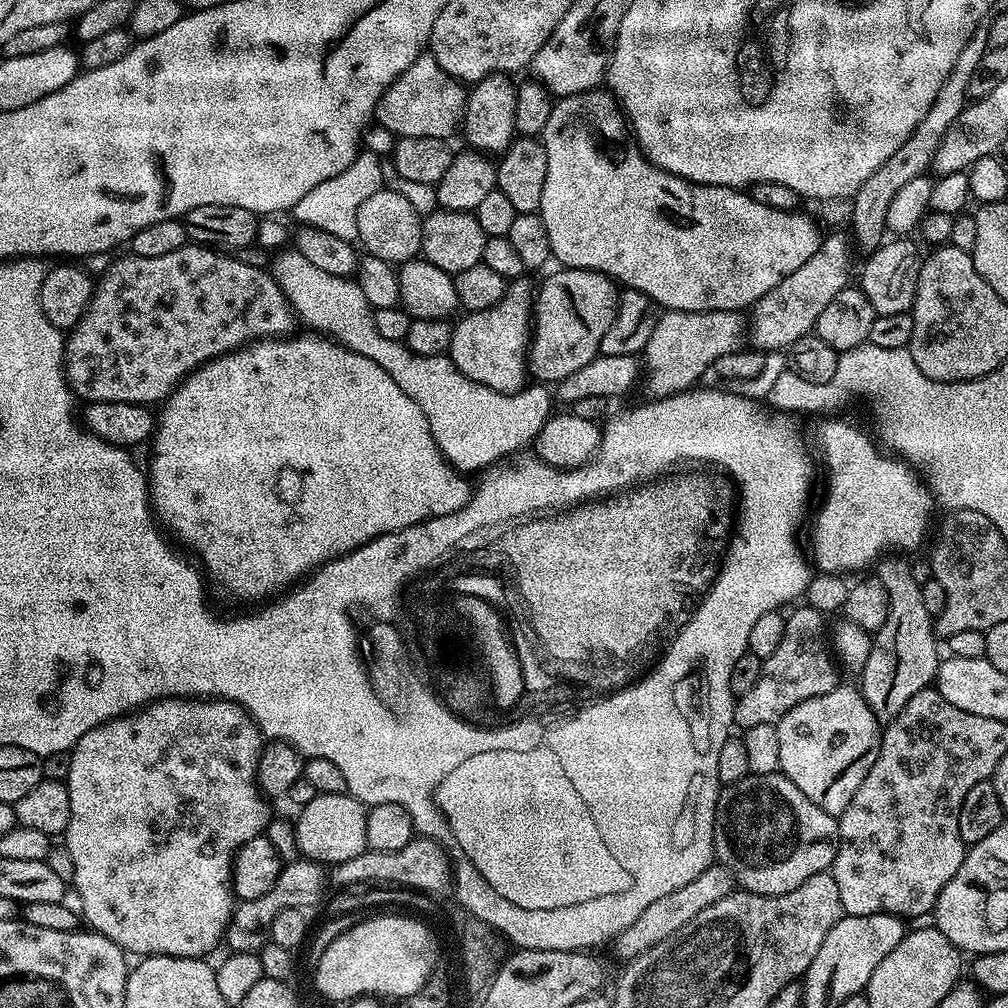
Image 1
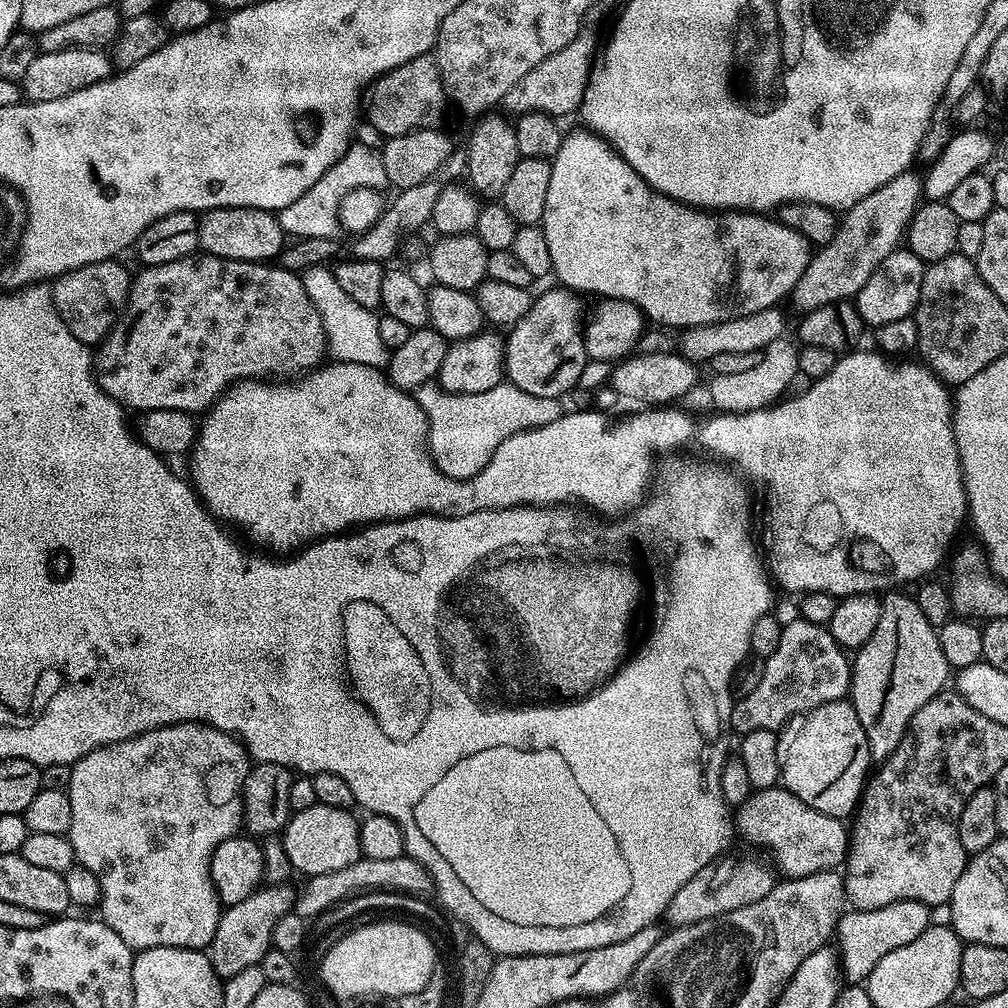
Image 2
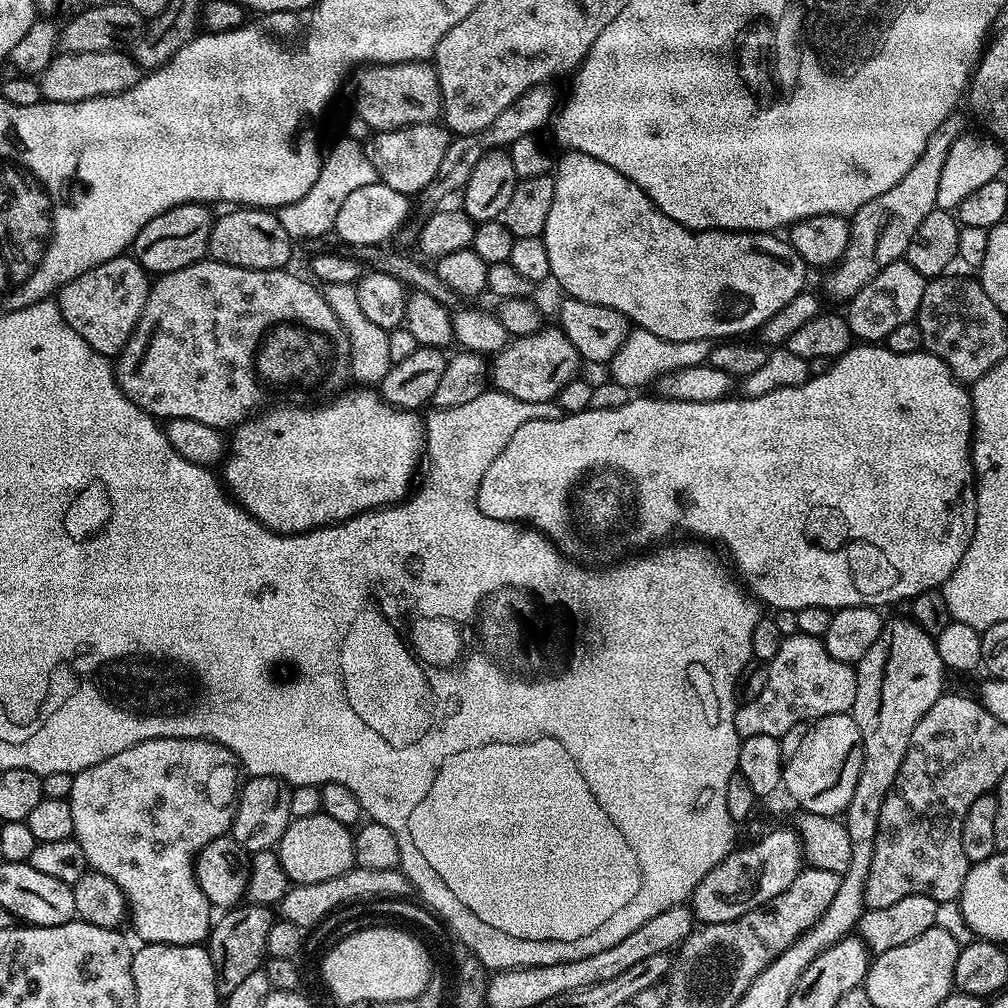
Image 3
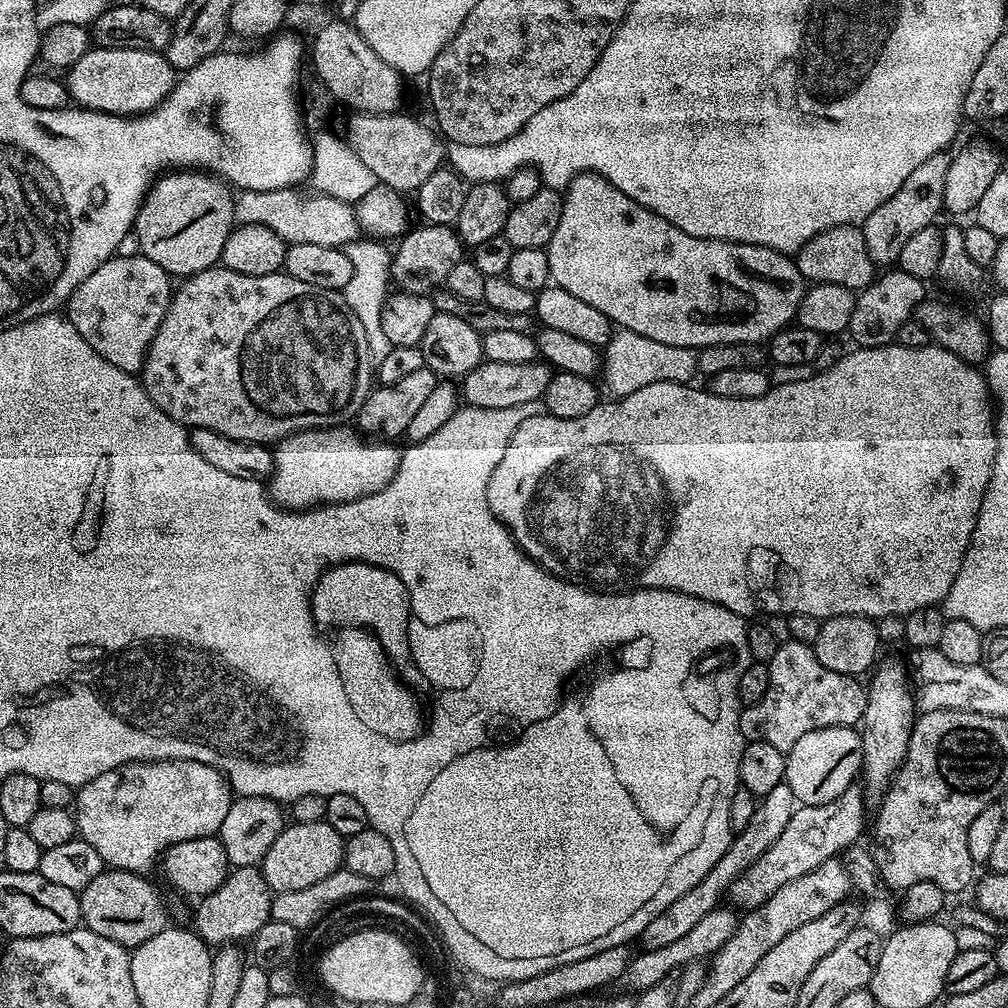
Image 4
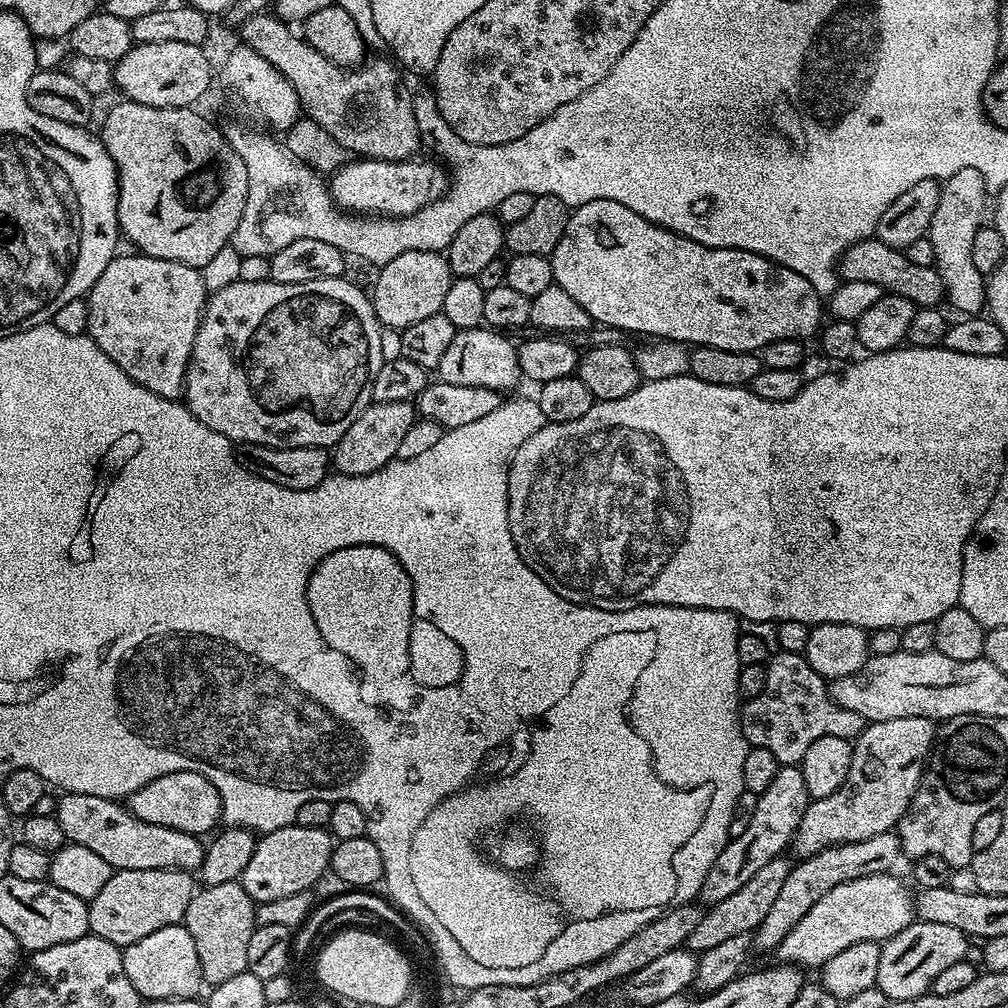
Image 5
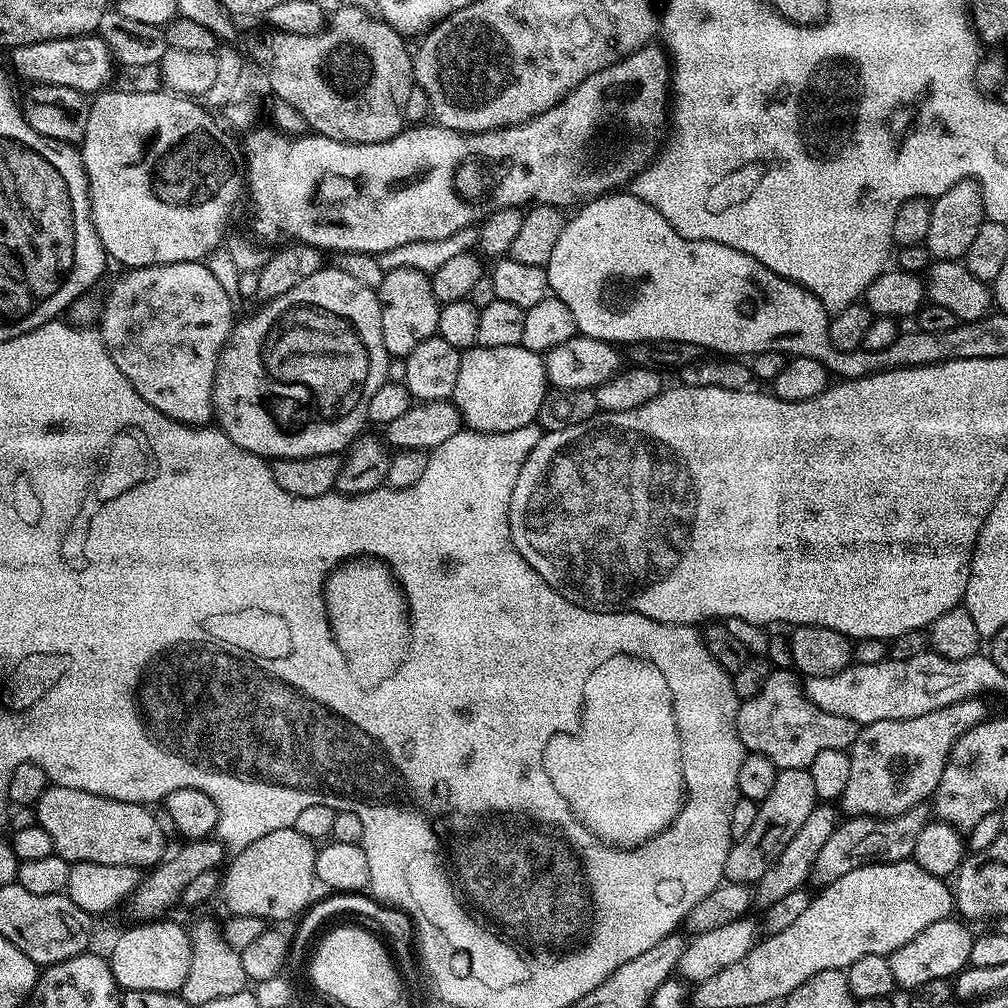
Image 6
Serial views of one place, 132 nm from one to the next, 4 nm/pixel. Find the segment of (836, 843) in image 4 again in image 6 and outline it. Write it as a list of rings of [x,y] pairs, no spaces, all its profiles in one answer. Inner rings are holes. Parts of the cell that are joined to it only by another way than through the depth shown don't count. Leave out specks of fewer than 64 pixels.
[[[981,699],[963,700],[954,702],[950,706],[942,706],[942,710],[934,710],[930,714],[918,714],[918,718],[905,720],[883,720],[873,724],[863,725],[858,738],[853,742],[848,757],[850,758],[850,778],[846,781],[846,790],[839,798],[838,804],[843,815],[851,818],[854,816],[878,816],[887,818],[897,816],[906,810],[915,808],[925,803],[924,799],[931,797],[940,785],[942,770],[948,761],[948,755],[953,742],[966,730],[980,724],[986,718],[985,704]]]

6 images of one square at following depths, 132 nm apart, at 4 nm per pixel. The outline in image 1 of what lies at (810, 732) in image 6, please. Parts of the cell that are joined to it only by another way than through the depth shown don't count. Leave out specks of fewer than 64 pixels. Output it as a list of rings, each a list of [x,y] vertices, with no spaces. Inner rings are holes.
[[[799,606],[790,621],[786,621],[782,643],[778,645],[778,650],[774,650],[774,654],[763,660],[762,674],[754,690],[735,701],[732,718],[737,729],[777,725],[786,713],[798,706],[798,702],[806,702],[806,698],[818,698],[818,694],[830,694],[830,690],[838,687],[838,664],[830,651],[830,632],[827,627],[824,629],[824,620],[825,613]]]

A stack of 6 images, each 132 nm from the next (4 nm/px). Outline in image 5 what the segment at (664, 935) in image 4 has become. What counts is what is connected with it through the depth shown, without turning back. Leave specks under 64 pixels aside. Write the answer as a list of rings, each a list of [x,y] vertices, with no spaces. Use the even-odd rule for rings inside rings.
[[[781,766],[774,782],[756,798],[754,815],[750,817],[750,826],[738,838],[729,840],[727,846],[714,858],[714,866],[710,866],[710,874],[706,874],[706,882],[702,882],[699,899],[711,906],[722,902],[722,898],[730,898],[734,890],[739,890],[766,866],[766,862],[777,859],[783,848],[792,843],[793,836],[800,829],[802,814],[808,809],[810,797],[799,767]]]

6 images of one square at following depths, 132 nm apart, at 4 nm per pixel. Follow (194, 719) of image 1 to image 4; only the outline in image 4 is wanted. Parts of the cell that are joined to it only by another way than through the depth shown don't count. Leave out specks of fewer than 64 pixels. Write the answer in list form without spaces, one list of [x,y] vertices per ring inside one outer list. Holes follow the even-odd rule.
[[[153,760],[125,764],[114,771],[103,772],[98,778],[91,779],[77,789],[74,806],[82,806],[82,810],[102,810],[102,814],[120,818],[120,832],[136,834],[136,848],[152,848],[152,842],[169,847],[190,838],[216,836],[233,799],[234,793],[228,787],[228,781],[214,766],[193,760]]]

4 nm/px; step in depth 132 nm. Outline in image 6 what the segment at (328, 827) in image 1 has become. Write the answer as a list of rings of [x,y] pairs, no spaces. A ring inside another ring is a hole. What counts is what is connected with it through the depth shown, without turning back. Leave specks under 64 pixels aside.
[[[295,826],[270,830],[258,842],[239,849],[222,872],[222,896],[224,892],[227,911],[233,916],[258,916],[266,922],[288,922],[284,920],[299,917],[314,900],[312,887],[318,884],[314,870],[317,851],[314,841],[298,834]]]

